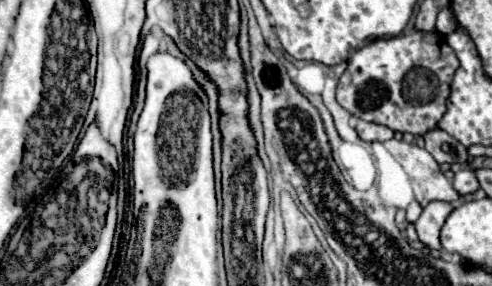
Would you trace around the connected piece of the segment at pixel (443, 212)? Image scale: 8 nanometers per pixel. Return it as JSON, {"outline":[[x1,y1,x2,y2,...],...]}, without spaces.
{"outline":[[430,201,422,215,416,221,416,231,422,243,426,243,430,249,442,249,440,245,440,229,446,221,446,217,454,211,454,205,448,201]]}

